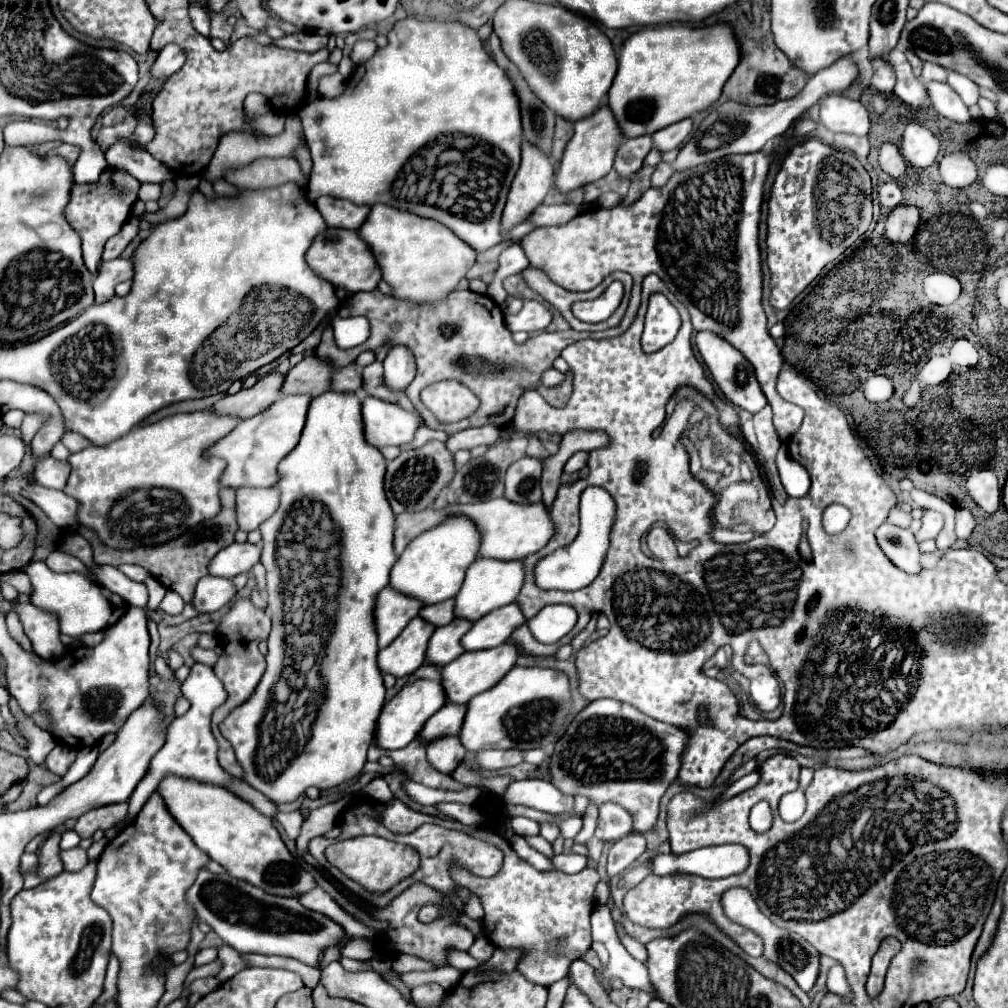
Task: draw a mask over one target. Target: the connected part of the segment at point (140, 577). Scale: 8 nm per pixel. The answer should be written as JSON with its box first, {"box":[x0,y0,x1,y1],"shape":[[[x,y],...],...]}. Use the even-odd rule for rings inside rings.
{"box":[119,564,149,582],"shape":[[[127,564],[127,566],[119,566],[119,570],[135,582],[145,582],[149,578],[149,572],[145,572],[145,568],[141,568],[141,566],[129,566]]]}

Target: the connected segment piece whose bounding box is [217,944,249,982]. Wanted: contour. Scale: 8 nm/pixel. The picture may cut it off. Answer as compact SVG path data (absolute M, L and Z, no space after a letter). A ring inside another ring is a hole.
M227 944L225 946L221 946L219 948L219 958L223 960L223 970L221 970L221 974L217 976L217 980L221 982L221 978L233 978L233 974L237 974L237 972L241 972L241 970L245 970L245 968L249 968L247 966L247 962L243 960L243 956L241 956L241 952L237 952L237 950L233 950L233 948L229 948Z

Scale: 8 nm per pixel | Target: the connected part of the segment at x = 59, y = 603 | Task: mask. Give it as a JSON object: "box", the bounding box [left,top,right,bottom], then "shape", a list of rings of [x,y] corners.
{"box":[25,560,127,646],"shape":[[[41,560],[29,562],[25,566],[25,572],[31,578],[31,584],[35,590],[29,600],[37,608],[51,610],[53,614],[57,614],[59,622],[61,622],[61,634],[75,638],[75,646],[81,644],[79,638],[83,634],[105,630],[105,628],[113,626],[127,612],[127,604],[125,604],[125,600],[121,600],[121,596],[113,596],[107,588],[101,588],[87,574],[79,574],[79,572],[57,574],[57,572],[49,570],[47,564]]]}

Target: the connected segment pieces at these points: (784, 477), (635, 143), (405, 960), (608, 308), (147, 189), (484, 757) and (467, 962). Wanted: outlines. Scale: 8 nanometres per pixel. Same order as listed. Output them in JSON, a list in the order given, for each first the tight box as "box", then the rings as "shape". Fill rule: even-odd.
[{"box":[777,446,809,496],"shape":[[[785,446],[777,452],[777,468],[779,468],[783,488],[785,488],[785,492],[789,496],[805,496],[807,494],[807,490],[809,490],[809,474],[801,464],[797,464],[789,456]]]},{"box":[615,136,653,180],"shape":[[[651,136],[623,140],[623,144],[619,146],[621,152],[617,152],[617,158],[615,158],[615,170],[619,178],[625,180],[631,174],[635,174],[643,166],[643,158],[649,154],[651,148],[653,148]]]},{"box":[393,954,435,972],"shape":[[[399,954],[393,958],[393,970],[395,972],[411,972],[411,970],[435,970],[435,966],[407,954]]]},{"box":[571,281,623,324],"shape":[[[613,281],[599,298],[575,302],[571,306],[571,312],[581,322],[597,324],[597,322],[607,320],[617,310],[621,300],[623,300],[623,284],[619,281]]]},{"box":[139,184,161,202],"shape":[[[141,184],[139,190],[139,200],[149,202],[149,200],[159,200],[161,196],[161,186],[159,184]]]},{"box":[477,750,523,770],"shape":[[[481,750],[477,752],[477,764],[485,770],[499,770],[517,766],[523,762],[523,752],[517,750]]]},{"box":[449,952,485,972],"shape":[[[449,952],[449,962],[451,962],[451,966],[455,966],[457,970],[463,970],[463,972],[473,970],[473,968],[485,964],[483,960],[473,960],[473,958],[471,958],[469,954],[465,954],[465,952]]]}]

